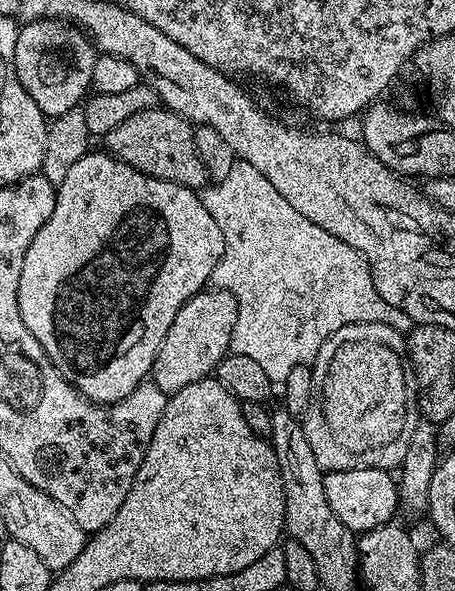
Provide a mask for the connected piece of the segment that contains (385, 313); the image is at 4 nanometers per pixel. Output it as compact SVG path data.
M237 161L233 165L233 169L229 169L229 177L222 179L216 187L219 188L216 189L215 195L204 194L202 200L205 209L209 209L213 221L217 221L217 225L225 237L227 248L223 254L223 259L217 265L217 269L213 269L210 286L221 291L233 293L233 297L237 297L239 312L237 313L237 325L233 329L233 337L231 338L231 351L257 361L265 369L272 381L287 379L289 373L293 373L293 369L314 361L321 349L321 345L325 345L327 338L333 333L337 333L337 329L341 329L345 325L380 323L381 325L389 325L393 329L404 333L410 333L415 330L417 324L409 317L409 313L401 313L401 309L396 309L395 306L389 305L389 301L385 301L385 297L381 297L381 293L377 293L377 285L373 285L373 277L366 261L352 247L345 245L345 241L333 237L333 233L325 233L325 229L321 229L321 225L313 225L313 221L309 221L309 217L301 217L301 213L297 213L297 209L293 209L293 205L289 205L289 201L285 201L285 197L281 197L281 193L277 193L277 189L273 189L273 184L269 181L269 177L257 173L257 169L253 169L253 165Z

